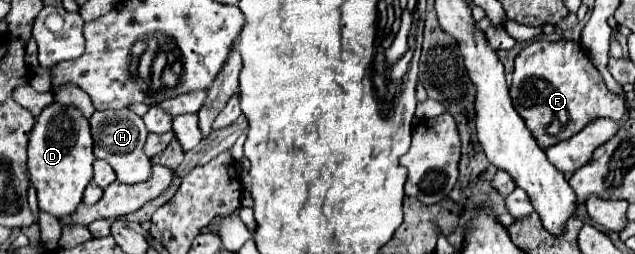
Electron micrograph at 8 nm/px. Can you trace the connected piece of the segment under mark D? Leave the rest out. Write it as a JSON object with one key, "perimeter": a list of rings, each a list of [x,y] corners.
{"perimeter":[[[53,102],[47,106],[29,136],[29,176],[37,190],[39,210],[55,218],[75,212],[81,204],[83,190],[93,178],[93,140],[89,130],[89,120],[81,116],[79,110],[71,106],[61,106]]]}

